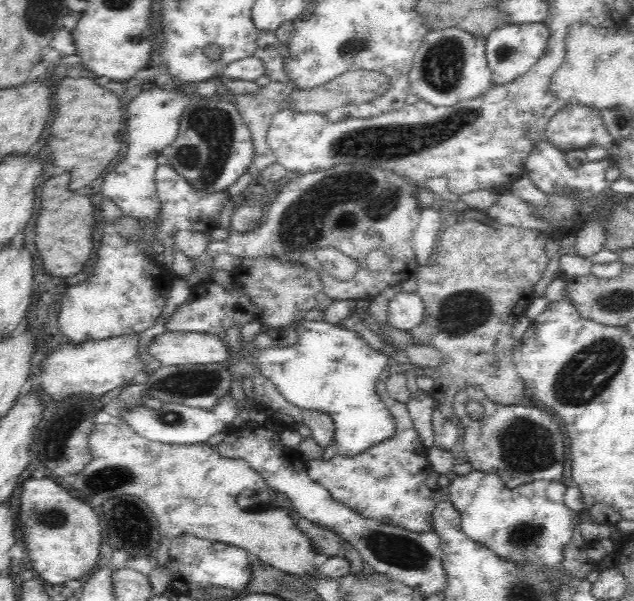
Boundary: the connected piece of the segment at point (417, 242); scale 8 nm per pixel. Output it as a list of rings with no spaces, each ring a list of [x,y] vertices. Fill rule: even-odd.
[[[421,208],[419,222],[412,239],[415,258],[419,266],[429,263],[444,224],[438,208]]]

